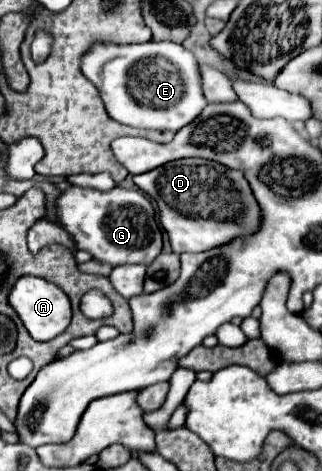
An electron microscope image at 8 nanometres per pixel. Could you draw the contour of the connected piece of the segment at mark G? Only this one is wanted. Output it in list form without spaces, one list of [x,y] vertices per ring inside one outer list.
[[[72,185],[56,199],[56,221],[70,235],[76,251],[88,251],[92,259],[108,263],[110,267],[128,265],[128,263],[150,265],[162,251],[162,233],[156,225],[152,203],[138,189],[122,189],[116,185],[110,191],[98,191],[90,187]]]

